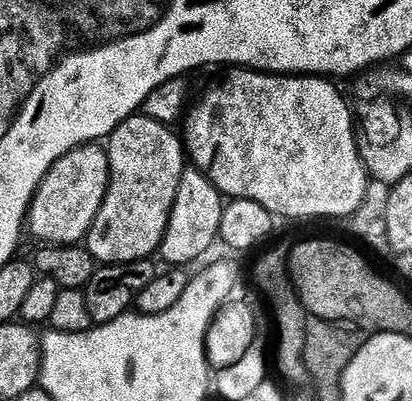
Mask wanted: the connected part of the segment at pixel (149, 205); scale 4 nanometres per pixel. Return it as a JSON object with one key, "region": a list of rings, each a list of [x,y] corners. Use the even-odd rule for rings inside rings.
{"region":[[[134,115],[109,134],[109,186],[99,207],[99,215],[95,215],[83,242],[97,263],[135,263],[152,258],[160,250],[175,195],[187,168],[187,150],[182,138],[178,134],[176,137],[173,131],[160,121]]]}

